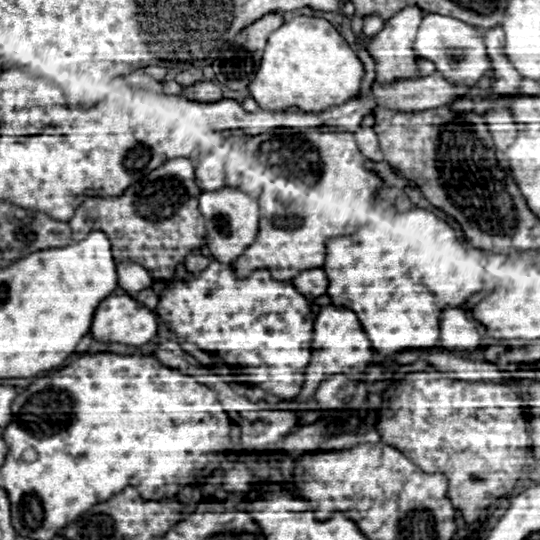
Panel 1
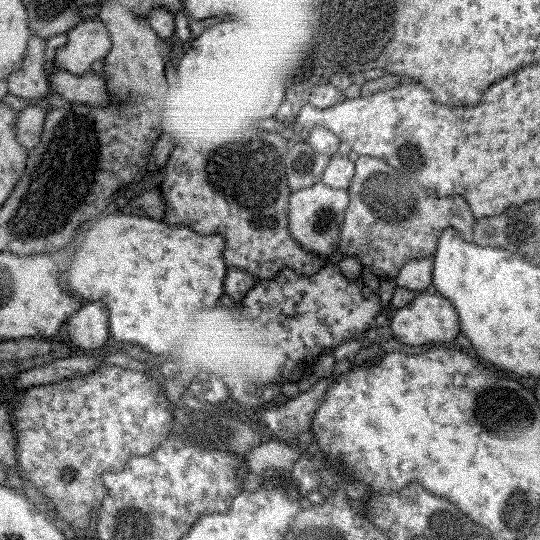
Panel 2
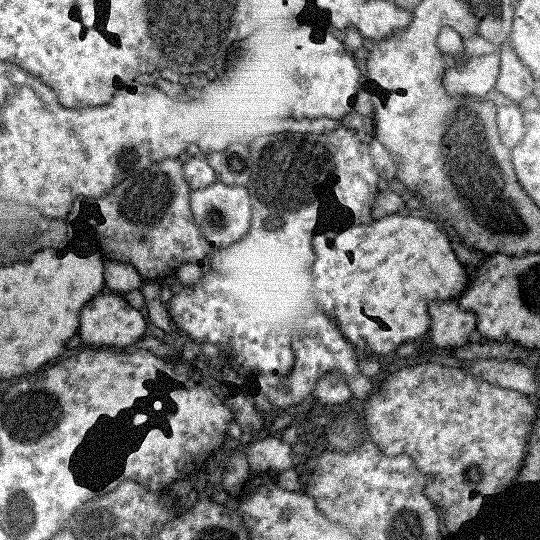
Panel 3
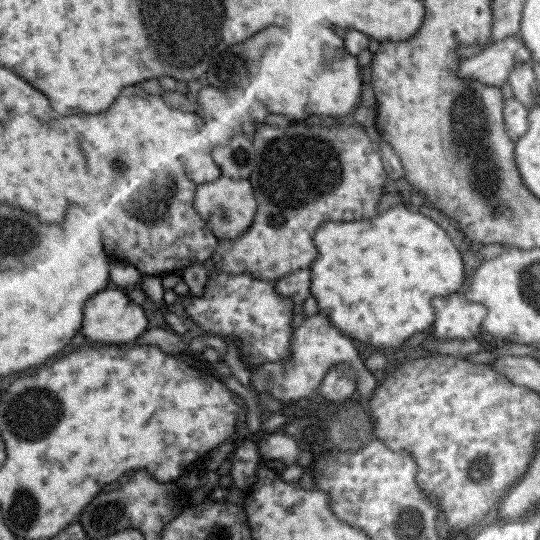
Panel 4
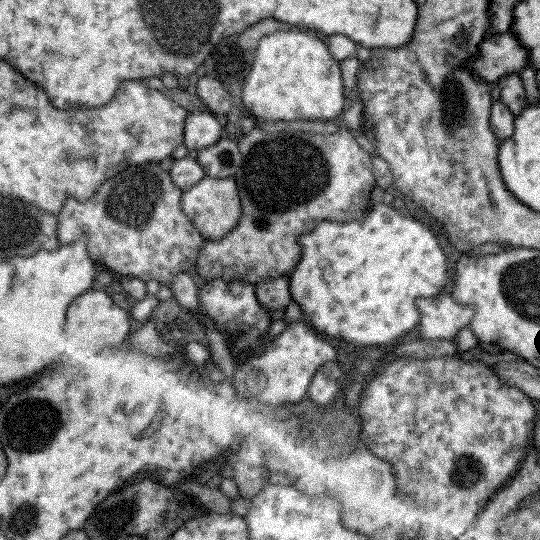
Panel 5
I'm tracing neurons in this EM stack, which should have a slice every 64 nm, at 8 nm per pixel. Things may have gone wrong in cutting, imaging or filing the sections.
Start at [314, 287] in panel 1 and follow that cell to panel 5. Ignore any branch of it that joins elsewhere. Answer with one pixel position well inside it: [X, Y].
[275, 295]

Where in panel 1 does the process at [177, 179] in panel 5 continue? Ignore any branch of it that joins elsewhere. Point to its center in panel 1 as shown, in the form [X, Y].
[210, 175]

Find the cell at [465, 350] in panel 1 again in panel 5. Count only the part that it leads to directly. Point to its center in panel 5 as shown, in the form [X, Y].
[442, 319]

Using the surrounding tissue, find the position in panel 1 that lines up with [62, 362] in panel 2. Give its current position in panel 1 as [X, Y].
[484, 365]

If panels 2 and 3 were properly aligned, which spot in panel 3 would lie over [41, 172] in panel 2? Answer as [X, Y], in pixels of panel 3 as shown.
[498, 172]

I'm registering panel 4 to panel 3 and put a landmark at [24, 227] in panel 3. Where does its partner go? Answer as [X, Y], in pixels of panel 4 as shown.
[18, 232]

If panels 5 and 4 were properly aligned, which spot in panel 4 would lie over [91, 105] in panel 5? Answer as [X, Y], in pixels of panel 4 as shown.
[93, 113]

